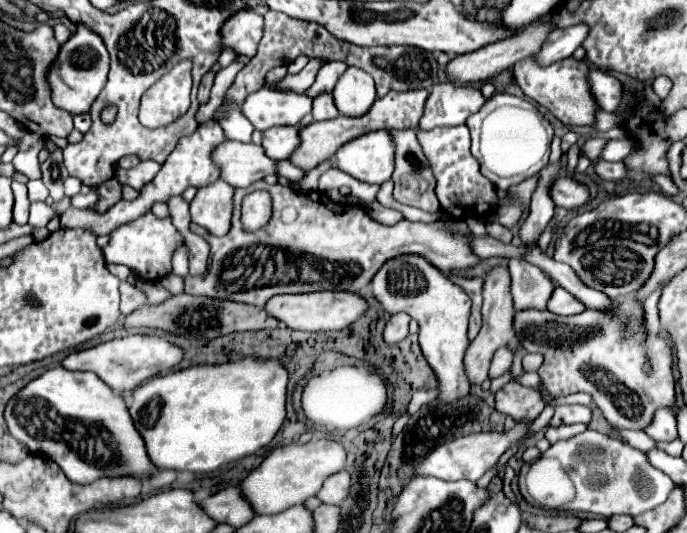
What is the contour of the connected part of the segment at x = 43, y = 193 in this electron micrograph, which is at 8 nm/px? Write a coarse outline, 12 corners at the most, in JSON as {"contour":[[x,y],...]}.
{"contour":[[42,180],[28,182],[30,202],[46,200],[46,190]]}

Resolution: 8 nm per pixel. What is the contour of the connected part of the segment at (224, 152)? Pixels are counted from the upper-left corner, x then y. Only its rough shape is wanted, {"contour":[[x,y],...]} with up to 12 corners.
{"contour":[[224,142],[212,158],[222,180],[246,188],[268,174],[298,182],[306,172],[270,160],[258,144]]}

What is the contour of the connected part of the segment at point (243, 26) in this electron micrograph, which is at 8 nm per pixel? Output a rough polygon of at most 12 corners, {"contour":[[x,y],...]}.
{"contour":[[242,10],[222,26],[222,46],[254,56],[262,16]]}

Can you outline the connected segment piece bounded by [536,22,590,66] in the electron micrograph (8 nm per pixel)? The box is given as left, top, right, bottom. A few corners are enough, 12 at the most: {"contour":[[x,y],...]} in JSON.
{"contour":[[584,22],[558,28],[536,60],[546,64],[572,56],[590,28]]}

